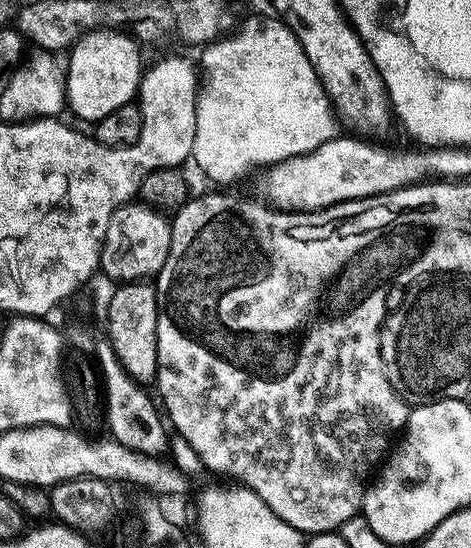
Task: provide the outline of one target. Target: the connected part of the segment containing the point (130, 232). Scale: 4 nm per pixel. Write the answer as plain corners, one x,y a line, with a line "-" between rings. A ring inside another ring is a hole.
141,202
122,204
116,209
108,222
98,259
101,275
113,282
142,282
157,277
170,249
171,221
162,216
165,215
159,209

